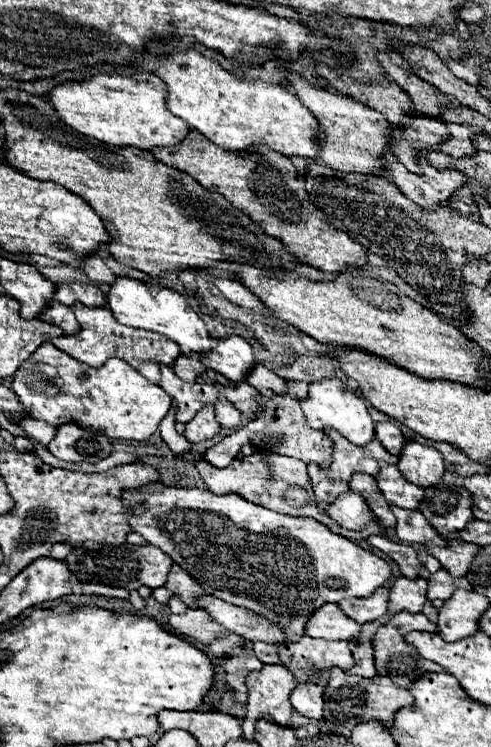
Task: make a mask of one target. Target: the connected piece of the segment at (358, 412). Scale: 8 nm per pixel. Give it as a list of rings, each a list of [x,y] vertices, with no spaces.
[[[337,377],[319,379],[319,381],[309,383],[307,397],[301,401],[301,407],[303,407],[303,413],[305,413],[305,417],[307,417],[307,421],[309,421],[309,425],[313,429],[333,427],[333,429],[337,429],[343,437],[347,437],[355,445],[369,443],[375,437],[375,423],[369,417],[365,401],[359,395],[355,395],[353,391],[349,391],[341,383],[341,379],[337,379]]]

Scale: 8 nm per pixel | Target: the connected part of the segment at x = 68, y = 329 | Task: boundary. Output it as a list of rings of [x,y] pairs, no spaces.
[[[51,301],[51,307],[47,307],[47,311],[41,313],[43,321],[49,321],[57,327],[61,327],[65,333],[75,333],[79,331],[79,323],[75,319],[75,313],[71,307],[61,305],[59,301]]]

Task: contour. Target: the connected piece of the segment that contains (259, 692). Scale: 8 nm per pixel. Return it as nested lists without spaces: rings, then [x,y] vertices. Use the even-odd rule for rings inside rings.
[[[263,665],[261,671],[247,675],[249,703],[247,715],[257,719],[259,715],[271,715],[281,727],[289,725],[293,707],[289,695],[295,689],[295,677],[283,665]]]

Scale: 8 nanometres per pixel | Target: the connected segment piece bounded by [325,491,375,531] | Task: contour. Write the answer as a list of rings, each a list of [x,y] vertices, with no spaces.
[[[353,491],[341,493],[335,503],[331,503],[325,513],[335,519],[335,523],[339,523],[345,529],[353,529],[353,531],[361,531],[365,523],[371,523],[375,519],[371,519],[371,515],[367,515],[367,505],[363,503],[361,495],[355,495]]]

